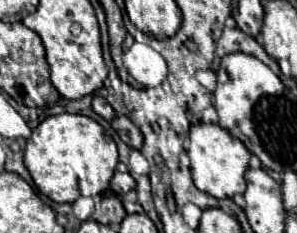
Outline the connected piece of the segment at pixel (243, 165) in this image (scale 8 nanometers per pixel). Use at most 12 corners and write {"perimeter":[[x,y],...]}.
{"perimeter":[[214,123],[192,125],[194,185],[216,199],[246,191],[250,153]]}

